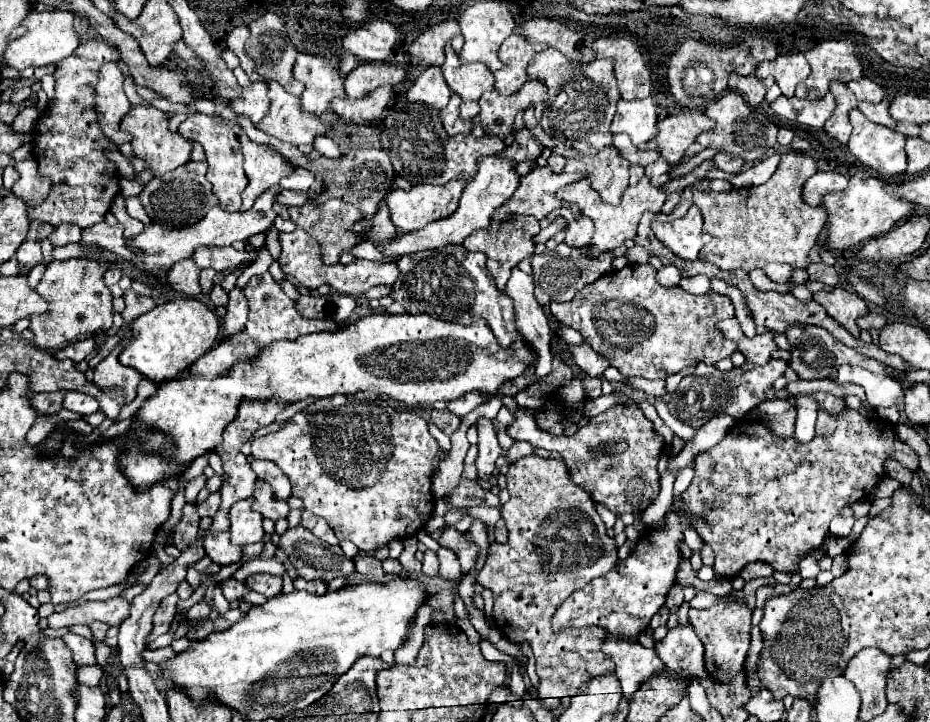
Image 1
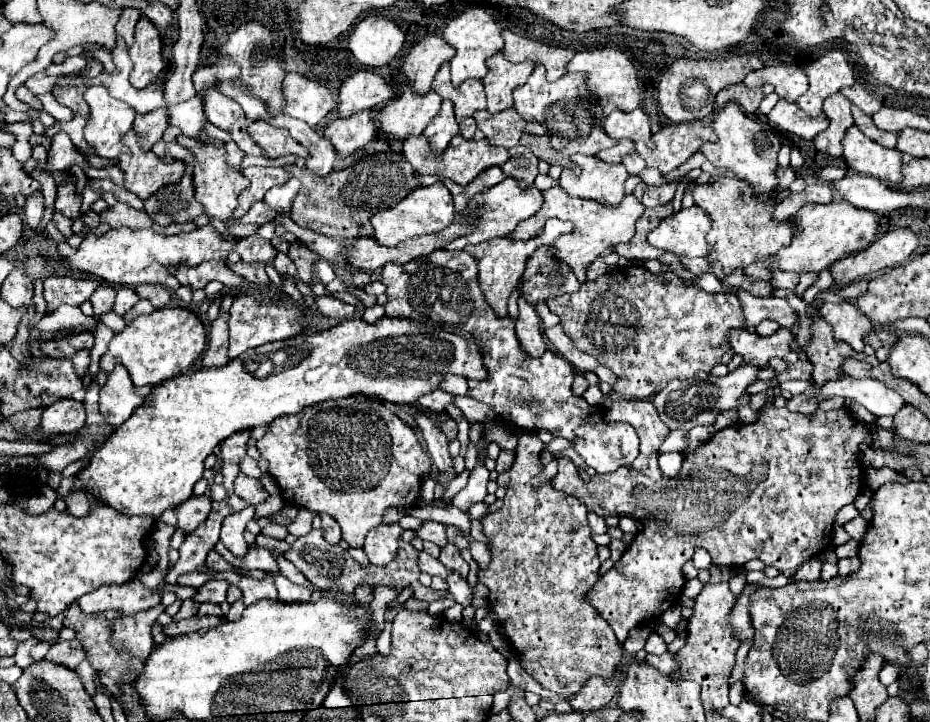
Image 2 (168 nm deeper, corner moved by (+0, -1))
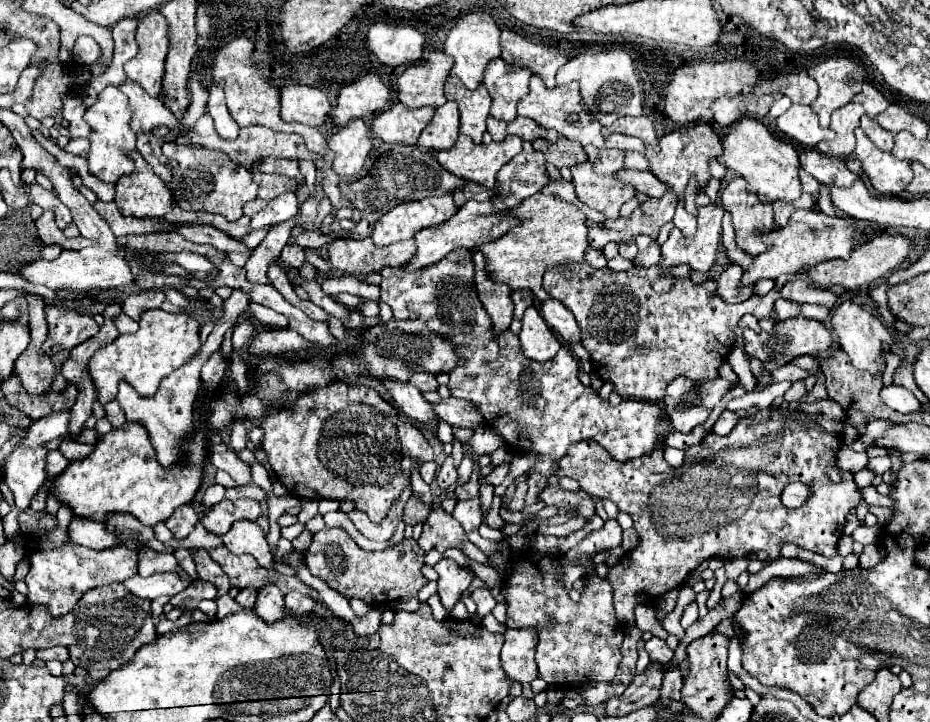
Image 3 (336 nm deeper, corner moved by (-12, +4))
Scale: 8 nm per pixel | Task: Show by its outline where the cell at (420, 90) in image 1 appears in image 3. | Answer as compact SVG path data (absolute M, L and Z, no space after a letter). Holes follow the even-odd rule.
M395 103L373 119L371 133L379 137L383 143L403 143L415 145L419 133L431 121L433 109L403 109L403 105Z

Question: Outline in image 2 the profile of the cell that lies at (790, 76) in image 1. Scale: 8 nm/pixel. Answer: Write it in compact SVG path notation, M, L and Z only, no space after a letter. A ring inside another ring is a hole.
M779 64L779 66L765 66L761 70L751 72L743 84L747 84L749 88L759 88L765 82L775 86L775 92L787 100L787 102L795 102L801 94L807 92L807 74L803 72L801 66L787 66L787 64Z

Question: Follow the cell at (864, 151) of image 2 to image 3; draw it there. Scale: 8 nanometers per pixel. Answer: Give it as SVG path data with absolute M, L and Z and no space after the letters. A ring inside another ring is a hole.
M855 129L855 137L857 137L855 157L861 161L861 169L869 177L873 189L881 195L901 193L913 179L911 165L871 145L871 141L867 141L867 135L861 129Z

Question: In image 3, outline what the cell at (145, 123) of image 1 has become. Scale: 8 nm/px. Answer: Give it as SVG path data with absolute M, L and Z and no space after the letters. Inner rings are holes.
M135 151L135 169L115 187L115 203L123 215L161 219L173 209L169 187L153 173L153 167Z

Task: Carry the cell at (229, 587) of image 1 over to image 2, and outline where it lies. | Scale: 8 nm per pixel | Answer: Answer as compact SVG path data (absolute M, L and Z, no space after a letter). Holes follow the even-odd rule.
M209 580L203 584L195 596L197 602L213 602L213 604L223 604L227 600L227 590L229 582L227 580Z

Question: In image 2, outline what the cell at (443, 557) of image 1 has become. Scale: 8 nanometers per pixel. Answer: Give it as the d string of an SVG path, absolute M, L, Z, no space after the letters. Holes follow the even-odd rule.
M449 572L447 584L449 584L449 592L451 592L451 596L455 598L455 602L459 602L459 604L463 604L463 606L469 606L469 604L471 604L473 592L471 592L471 586L467 584L467 580L461 578L461 574Z

